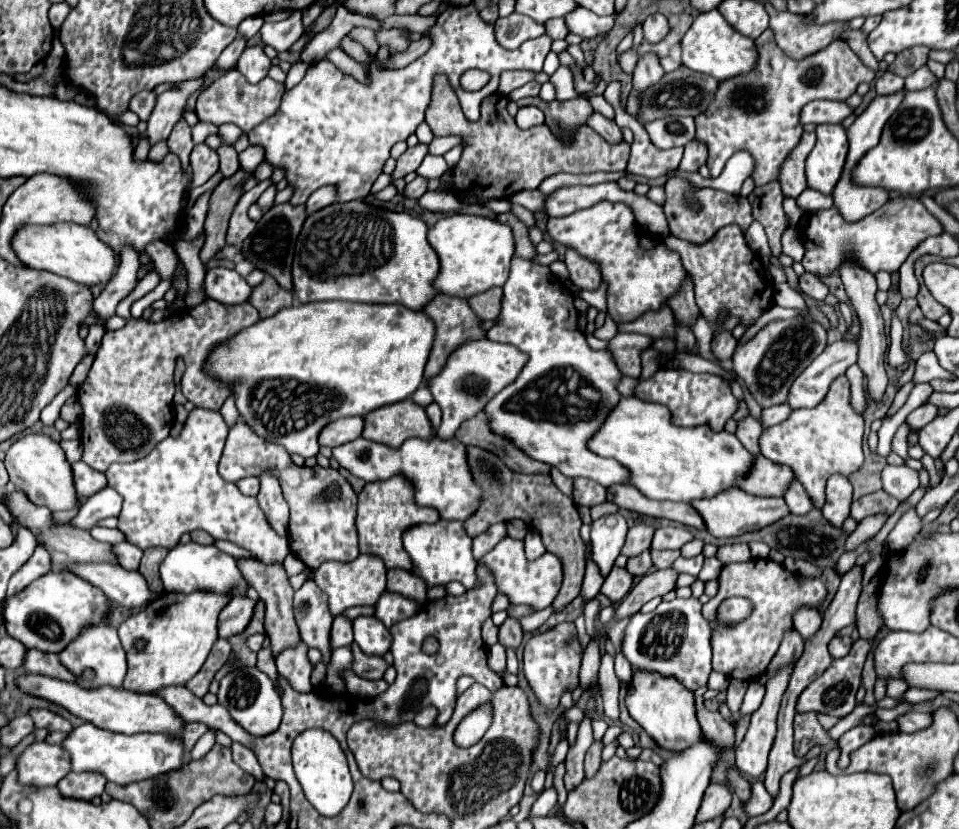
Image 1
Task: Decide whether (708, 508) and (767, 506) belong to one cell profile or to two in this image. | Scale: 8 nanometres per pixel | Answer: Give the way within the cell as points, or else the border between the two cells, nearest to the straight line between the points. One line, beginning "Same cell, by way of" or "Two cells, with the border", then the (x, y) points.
Same cell, by way of (737, 508)

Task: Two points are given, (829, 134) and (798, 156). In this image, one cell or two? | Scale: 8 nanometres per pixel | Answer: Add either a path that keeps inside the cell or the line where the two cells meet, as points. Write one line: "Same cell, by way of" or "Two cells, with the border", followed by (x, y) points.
Two cells, with the border (807, 186), (805, 164), (806, 159), (810, 154), (810, 151), (812, 151), (817, 141), (815, 133)

